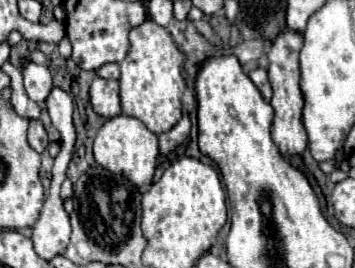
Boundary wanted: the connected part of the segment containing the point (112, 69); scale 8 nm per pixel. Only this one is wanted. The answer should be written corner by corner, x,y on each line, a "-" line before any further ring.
104,64
104,66
100,66
98,70
96,70
96,74
100,76
100,78
112,78
112,80
118,80
120,78
120,66
118,64

